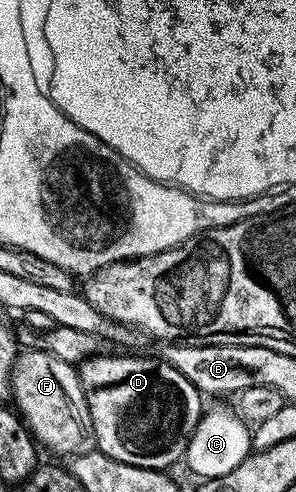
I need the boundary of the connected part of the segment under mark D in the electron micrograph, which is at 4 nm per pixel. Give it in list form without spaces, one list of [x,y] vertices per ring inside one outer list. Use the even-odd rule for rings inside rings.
[[[96,354],[90,356],[89,359],[78,365],[79,381],[81,382],[81,390],[85,394],[85,402],[89,406],[89,414],[91,415],[91,431],[93,433],[93,444],[98,451],[103,452],[109,458],[113,458],[117,462],[125,462],[129,466],[141,466],[142,468],[158,468],[160,470],[170,469],[170,464],[175,464],[184,459],[187,455],[187,447],[191,441],[193,430],[199,424],[199,420],[203,417],[205,411],[204,397],[193,386],[193,382],[189,382],[187,378],[172,364],[167,363],[166,359],[159,358],[154,360],[151,356],[103,356],[104,354]]]

